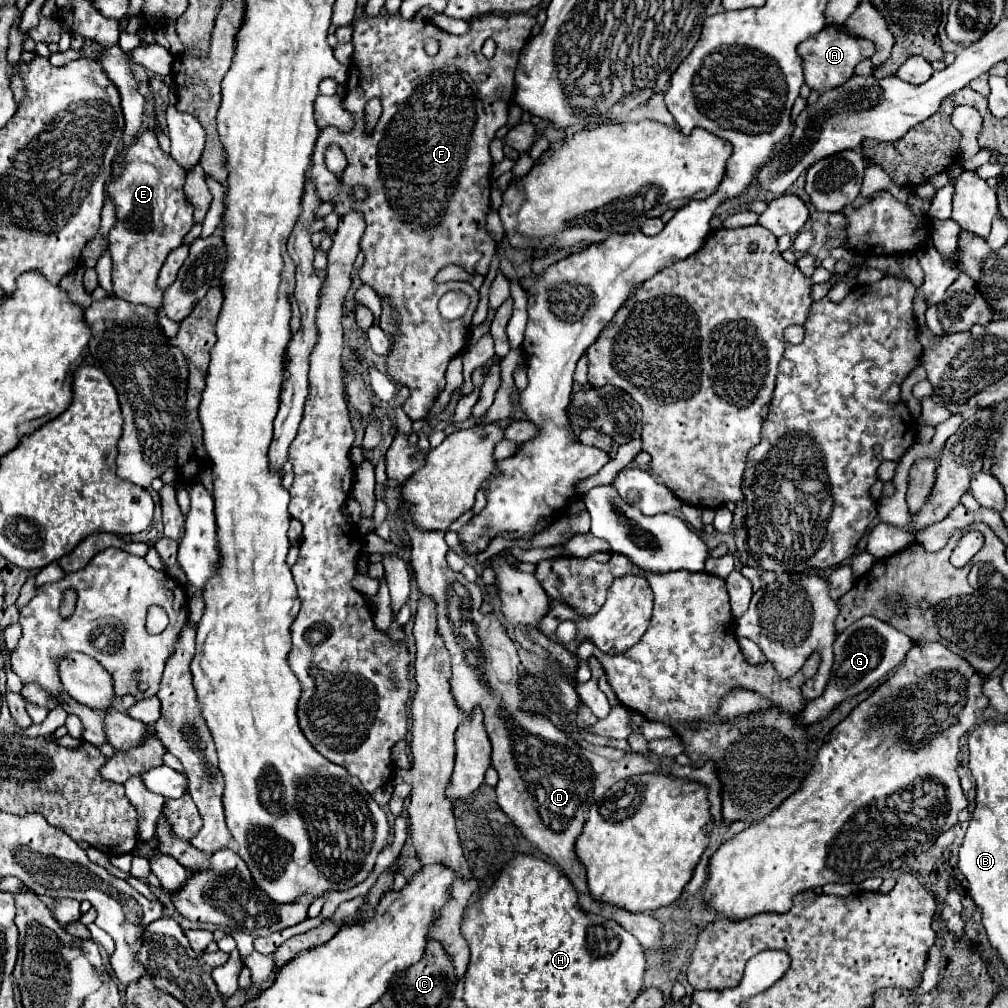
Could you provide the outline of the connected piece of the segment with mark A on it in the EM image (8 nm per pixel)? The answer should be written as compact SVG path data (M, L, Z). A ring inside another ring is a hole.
M828 25L814 37L802 41L798 45L798 53L804 57L804 79L810 89L816 89L818 93L824 93L826 89L838 87L844 81L848 81L854 75L854 67L862 61L874 55L874 43L866 39L852 37L844 31L842 25Z

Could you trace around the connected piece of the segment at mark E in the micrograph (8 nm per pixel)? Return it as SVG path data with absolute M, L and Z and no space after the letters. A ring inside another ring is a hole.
M152 129L142 131L134 145L126 149L122 167L120 175L110 175L104 189L116 211L116 223L110 229L108 247L112 255L112 291L128 303L160 309L162 291L156 287L160 267L168 253L182 245L184 235L194 225L194 209L190 209L186 197L182 197L186 173L182 173L176 161L160 149Z

